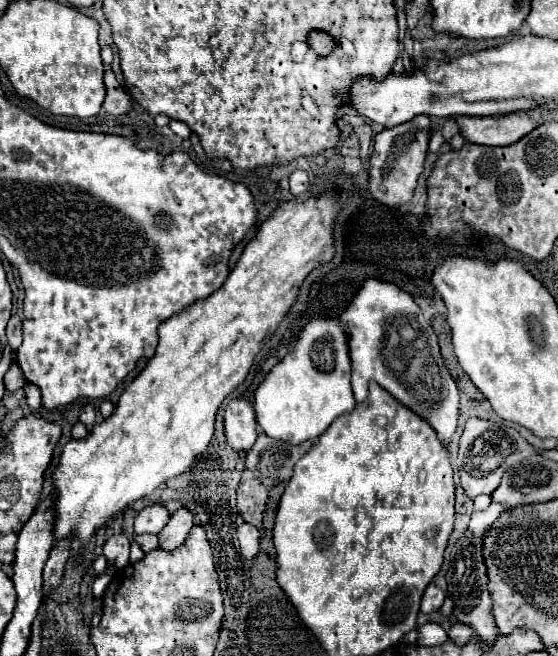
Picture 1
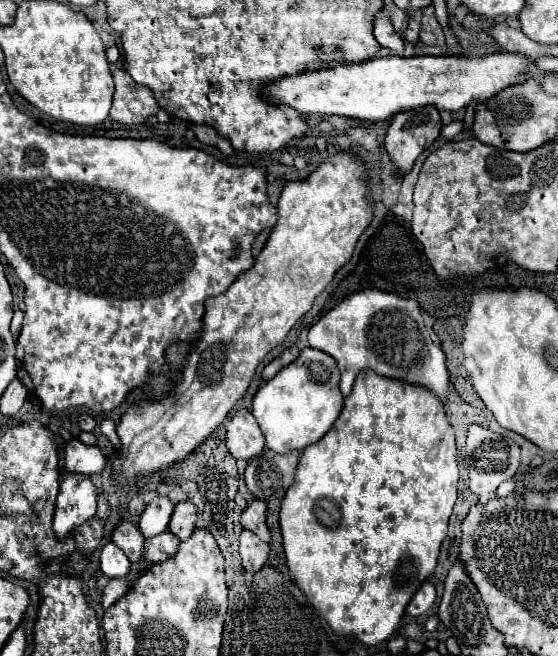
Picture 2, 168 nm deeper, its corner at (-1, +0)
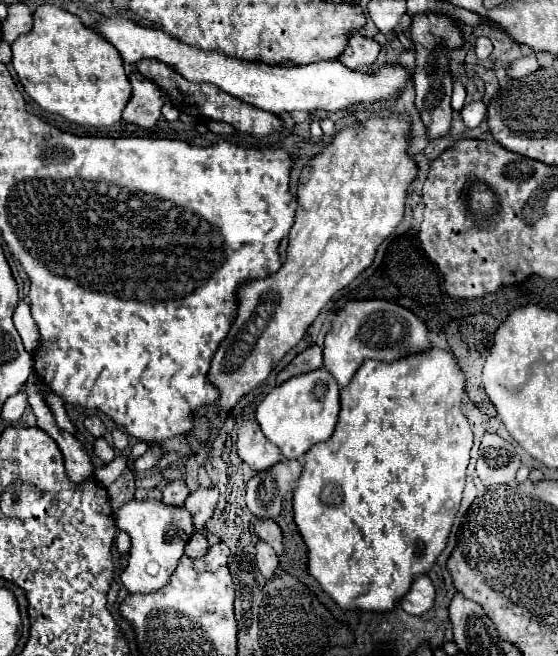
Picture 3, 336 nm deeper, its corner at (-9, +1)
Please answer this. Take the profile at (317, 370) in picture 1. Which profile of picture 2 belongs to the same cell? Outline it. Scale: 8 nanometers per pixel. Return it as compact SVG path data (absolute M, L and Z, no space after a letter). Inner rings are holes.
M305 348L293 364L257 390L251 412L265 434L267 448L277 454L287 454L315 444L333 426L341 408L343 396L339 392L337 364L325 352Z

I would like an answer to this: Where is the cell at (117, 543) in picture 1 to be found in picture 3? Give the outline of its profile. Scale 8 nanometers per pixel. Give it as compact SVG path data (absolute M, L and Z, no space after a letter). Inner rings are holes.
M129 501L115 513L115 521L117 527L121 531L127 531L127 535L131 537L129 561L125 571L121 573L121 583L127 593L145 595L161 589L177 567L185 541L195 531L189 513L185 513L185 507L167 507L157 501Z

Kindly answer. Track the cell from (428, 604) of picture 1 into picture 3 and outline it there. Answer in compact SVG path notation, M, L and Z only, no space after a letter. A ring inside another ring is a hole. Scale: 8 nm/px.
M427 575L415 577L409 593L401 599L403 611L411 615L423 615L433 607L435 601L435 587Z

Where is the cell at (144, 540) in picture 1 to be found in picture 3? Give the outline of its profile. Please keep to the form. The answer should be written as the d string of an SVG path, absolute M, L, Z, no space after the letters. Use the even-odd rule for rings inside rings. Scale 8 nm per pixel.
M195 531L185 545L185 555L187 557L203 557L205 551L207 551L207 539L201 531Z

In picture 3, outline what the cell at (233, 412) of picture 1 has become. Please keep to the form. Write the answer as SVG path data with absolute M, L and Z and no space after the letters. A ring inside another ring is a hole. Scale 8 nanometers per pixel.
M255 419L245 421L239 427L239 437L237 437L237 449L241 459L253 469L253 471L263 471L281 461L281 451L277 445L273 445L261 431L259 423Z

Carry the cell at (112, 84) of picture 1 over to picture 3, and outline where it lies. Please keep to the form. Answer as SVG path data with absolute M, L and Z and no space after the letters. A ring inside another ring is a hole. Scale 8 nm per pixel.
M131 73L129 83L133 87L133 93L123 109L123 119L127 123L151 129L161 117L161 107L165 105L165 99L161 91L139 73Z

